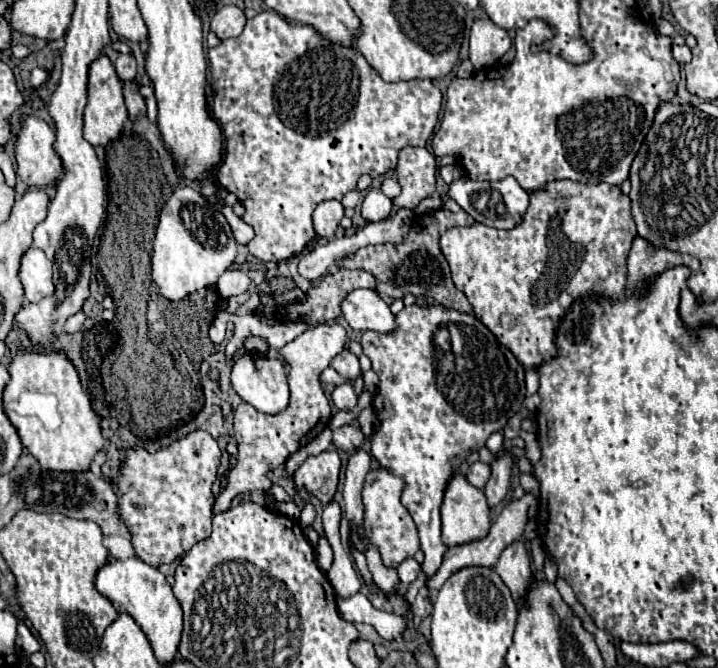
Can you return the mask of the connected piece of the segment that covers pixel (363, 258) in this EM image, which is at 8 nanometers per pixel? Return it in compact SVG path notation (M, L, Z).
M437 209L423 213L409 229L409 233L399 241L399 243L381 243L381 245L369 245L359 249L353 257L345 257L339 261L339 267L351 269L359 267L363 271L369 271L377 283L379 283L379 297L391 305L395 299L403 299L405 293L413 293L415 297L431 297L443 307L455 309L459 313L471 313L471 303L467 297L455 289L451 283L451 273L447 267L447 261L441 253L439 239L441 239L441 229L451 229L457 227L455 213L447 209Z

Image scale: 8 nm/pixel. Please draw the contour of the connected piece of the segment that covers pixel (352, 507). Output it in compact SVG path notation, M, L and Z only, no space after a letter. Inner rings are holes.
M355 451L349 457L347 463L347 473L345 473L345 513L351 523L351 527L357 527L361 533L361 519L363 519L363 503L361 503L361 489L365 483L365 475L371 469L371 455L365 451Z

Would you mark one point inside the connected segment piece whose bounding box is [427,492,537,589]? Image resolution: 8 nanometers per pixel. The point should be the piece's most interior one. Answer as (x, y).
(508, 525)

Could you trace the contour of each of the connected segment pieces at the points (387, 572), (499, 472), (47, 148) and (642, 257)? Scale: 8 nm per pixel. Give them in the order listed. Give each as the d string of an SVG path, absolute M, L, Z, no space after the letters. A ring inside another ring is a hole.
M369 547L369 551L365 553L367 557L367 565L369 565L369 571L373 575L373 581L375 585L383 591L383 593L393 593L395 585L399 583L399 577L397 577L397 571L395 569L389 569L389 567L383 567L381 559L379 559L379 553Z
M503 455L495 463L491 463L491 477L483 489L487 495L487 505L491 509L503 501L507 489L511 487L511 465L513 465L513 459L507 455Z
M35 115L21 119L21 131L15 143L17 175L29 187L45 187L63 175L59 155L53 151L53 129Z
M635 237L633 247L629 251L629 259L627 259L627 267L629 267L627 281L631 283L633 291L643 291L643 285L653 275L657 275L659 271L665 271L669 267L675 267L675 265L687 265L693 273L699 273L699 269L701 269L699 259L693 255L681 255L681 253L669 251L665 247L655 249L649 239Z

